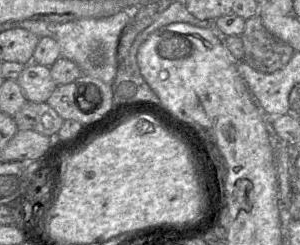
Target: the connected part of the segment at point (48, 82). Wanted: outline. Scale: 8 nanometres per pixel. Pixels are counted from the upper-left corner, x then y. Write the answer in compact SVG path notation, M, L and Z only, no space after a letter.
M30 62L16 80L29 102L46 103L57 84L51 77L50 68Z

